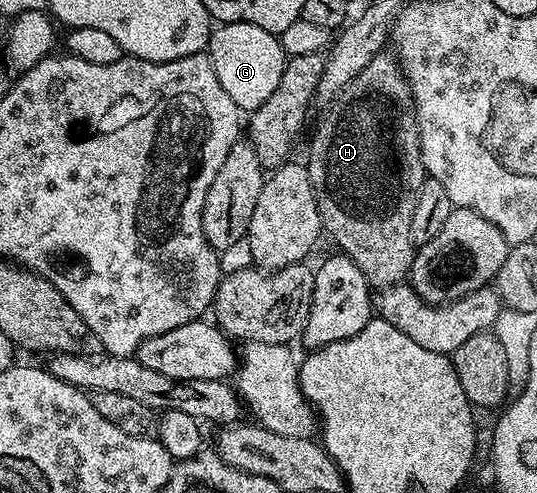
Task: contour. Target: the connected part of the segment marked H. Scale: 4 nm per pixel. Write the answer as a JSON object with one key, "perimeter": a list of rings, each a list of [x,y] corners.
{"perimeter":[[[391,53],[375,54],[370,64],[332,99],[327,110],[328,115],[321,120],[306,157],[323,233],[327,237],[329,234],[340,245],[337,247],[362,268],[369,286],[383,288],[403,283],[411,275],[412,262],[416,259],[418,247],[412,243],[410,219],[414,217],[414,204],[418,204],[418,192],[426,177],[412,90],[403,68]]]}

